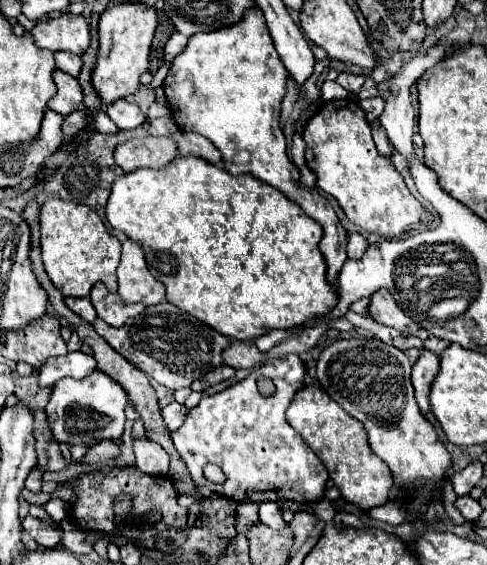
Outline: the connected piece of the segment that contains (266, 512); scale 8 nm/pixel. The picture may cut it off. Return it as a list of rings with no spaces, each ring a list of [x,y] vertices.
[[[262,502],[258,514],[260,514],[260,520],[264,524],[268,524],[270,528],[274,528],[274,530],[278,530],[278,528],[284,526],[284,520],[280,516],[280,508],[274,502]]]

